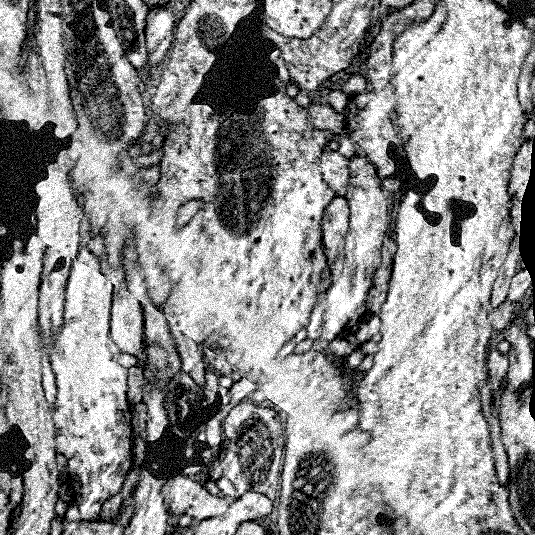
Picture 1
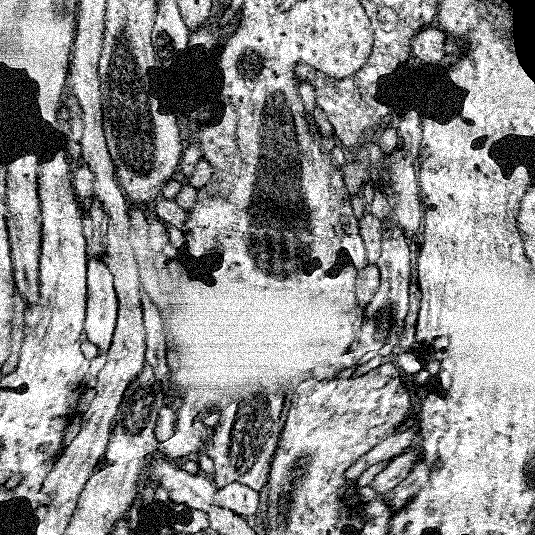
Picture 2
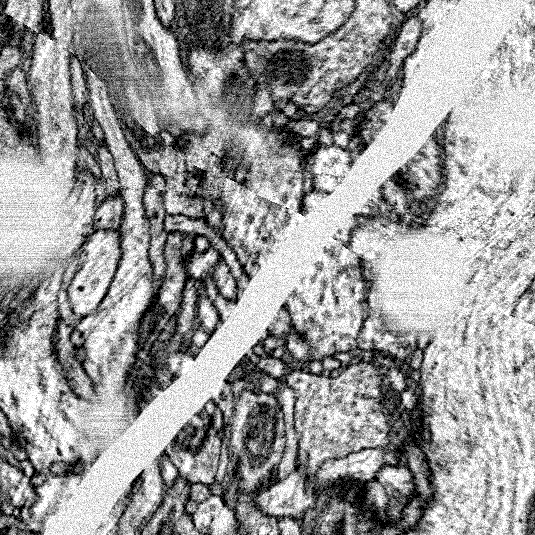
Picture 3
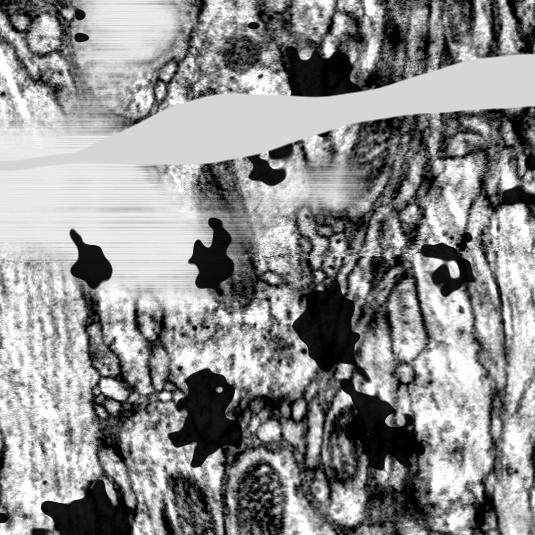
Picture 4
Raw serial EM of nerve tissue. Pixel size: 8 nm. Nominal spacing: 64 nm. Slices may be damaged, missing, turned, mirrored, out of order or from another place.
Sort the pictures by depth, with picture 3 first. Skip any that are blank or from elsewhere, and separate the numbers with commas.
3, 2, 1, 4

